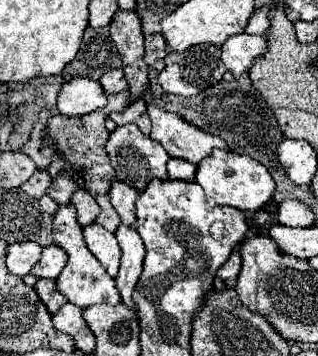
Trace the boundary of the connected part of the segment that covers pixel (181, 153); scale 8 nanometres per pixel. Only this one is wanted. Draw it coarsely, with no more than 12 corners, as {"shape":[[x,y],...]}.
{"shape":[[157,109],[149,137],[171,157],[199,165],[215,147],[229,151],[221,137],[195,129],[175,113]]}

